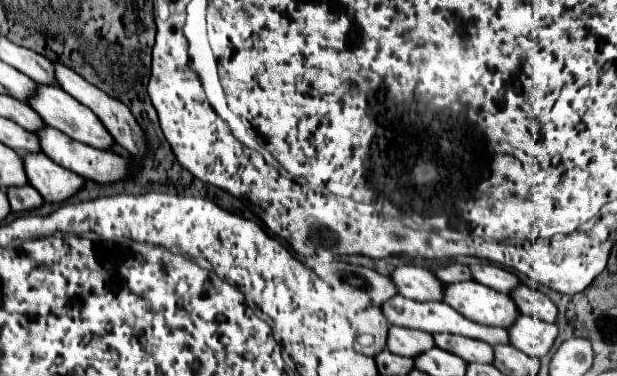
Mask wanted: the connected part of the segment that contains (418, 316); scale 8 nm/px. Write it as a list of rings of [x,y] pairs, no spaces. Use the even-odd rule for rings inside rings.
[[[402,295],[392,297],[390,301],[386,301],[382,305],[382,311],[386,315],[386,319],[396,325],[396,327],[408,327],[408,329],[420,329],[426,333],[454,333],[454,335],[464,335],[470,339],[478,339],[478,341],[486,341],[490,345],[500,345],[500,343],[510,343],[508,341],[508,331],[500,329],[500,327],[488,327],[488,325],[480,325],[474,323],[470,319],[466,319],[464,315],[460,315],[458,311],[454,311],[448,303],[440,303],[440,301],[430,301],[430,303],[420,303],[420,301],[412,301],[406,299]]]

